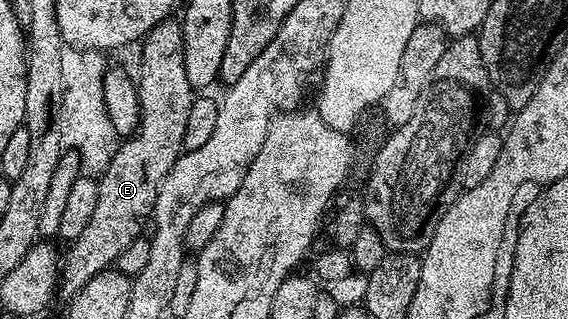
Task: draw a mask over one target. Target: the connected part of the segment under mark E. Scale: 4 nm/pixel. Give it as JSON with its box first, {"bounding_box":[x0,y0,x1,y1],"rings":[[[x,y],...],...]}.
{"bounding_box":[58,17,194,296],"rings":[[[169,17],[162,20],[156,27],[148,32],[142,39],[142,47],[140,50],[140,78],[138,74],[138,85],[136,87],[136,95],[140,97],[140,123],[136,129],[136,133],[130,138],[125,138],[115,147],[115,153],[112,155],[102,174],[98,178],[98,204],[94,208],[94,213],[90,219],[90,224],[86,224],[86,229],[82,231],[82,236],[78,236],[67,247],[68,255],[63,255],[62,269],[60,271],[60,281],[58,290],[61,295],[71,296],[80,291],[86,284],[90,284],[90,280],[94,280],[94,276],[98,276],[103,270],[109,269],[118,260],[118,256],[122,256],[122,252],[130,245],[130,240],[141,237],[145,233],[144,222],[146,223],[152,217],[152,209],[156,203],[156,193],[162,184],[162,180],[170,172],[170,168],[174,168],[174,164],[179,160],[180,155],[185,153],[184,137],[186,136],[186,119],[190,117],[190,108],[194,101],[194,88],[190,84],[190,80],[186,80],[186,60],[184,59],[184,45],[182,44],[183,28],[181,23],[175,17]]]}

